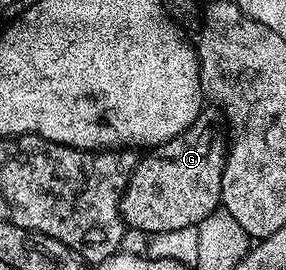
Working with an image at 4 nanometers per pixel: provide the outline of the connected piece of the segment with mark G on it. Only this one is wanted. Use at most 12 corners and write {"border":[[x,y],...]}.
{"border":[[197,117],[139,160],[120,199],[144,235],[219,208],[228,133]]}

